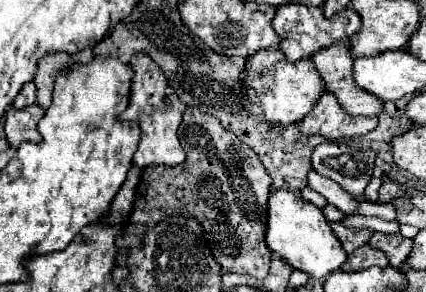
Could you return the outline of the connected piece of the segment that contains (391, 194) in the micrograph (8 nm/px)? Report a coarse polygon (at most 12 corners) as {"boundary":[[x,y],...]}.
{"boundary":[[384,176],[378,204],[410,196],[404,186]]}

